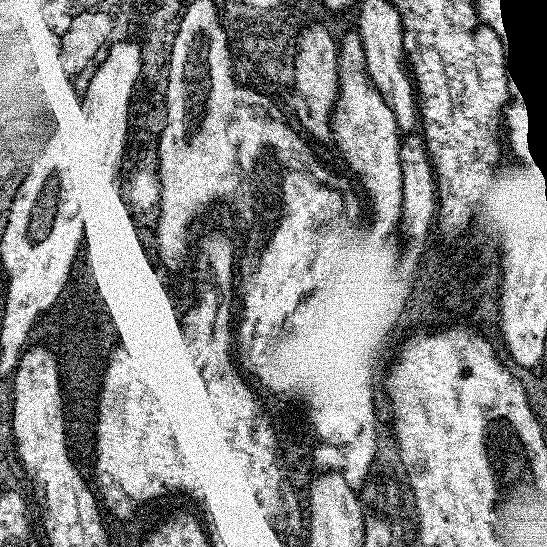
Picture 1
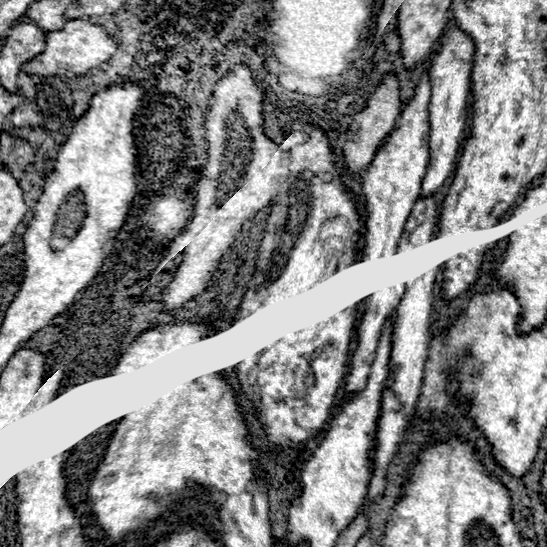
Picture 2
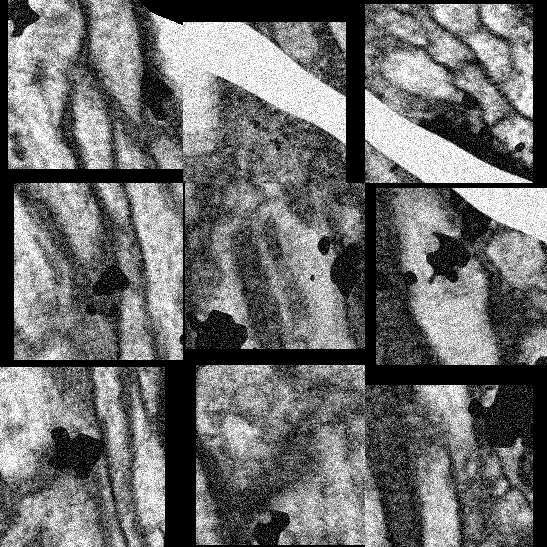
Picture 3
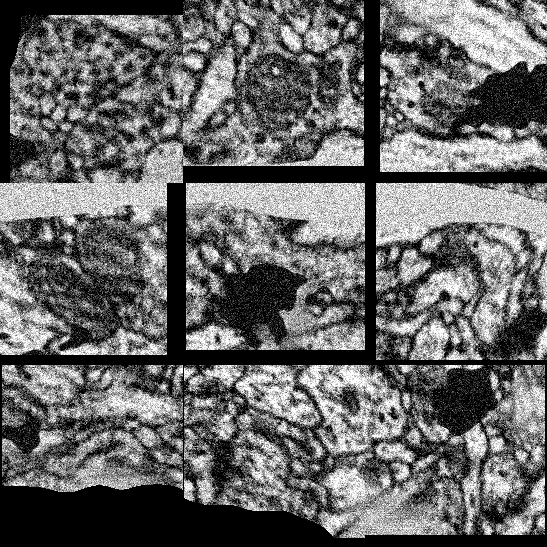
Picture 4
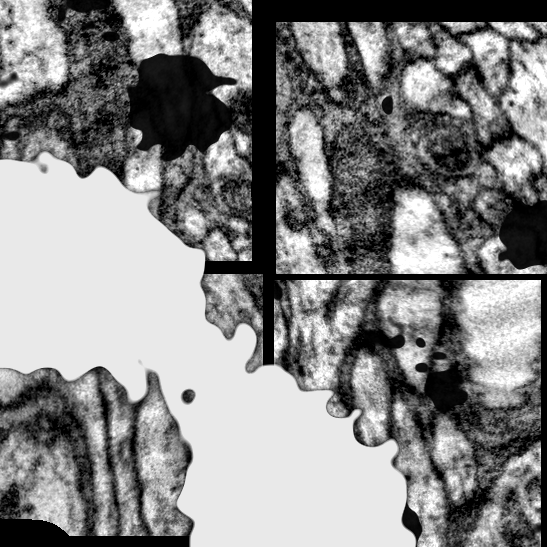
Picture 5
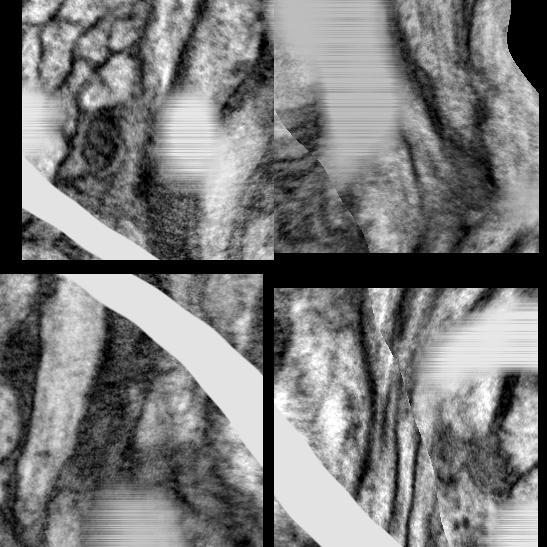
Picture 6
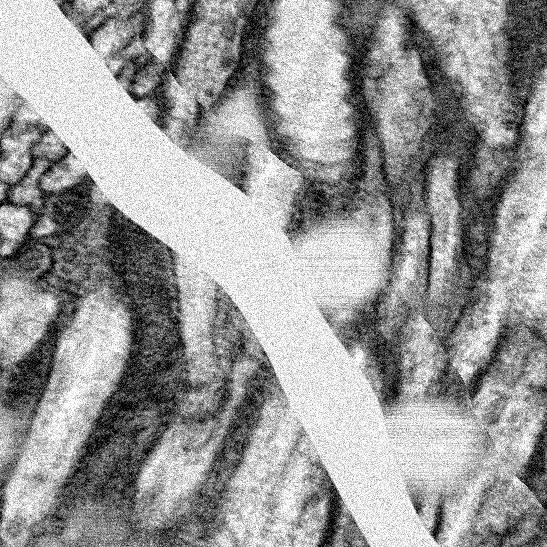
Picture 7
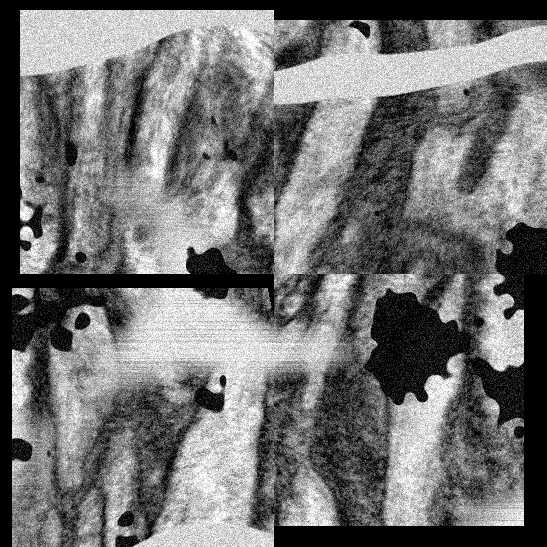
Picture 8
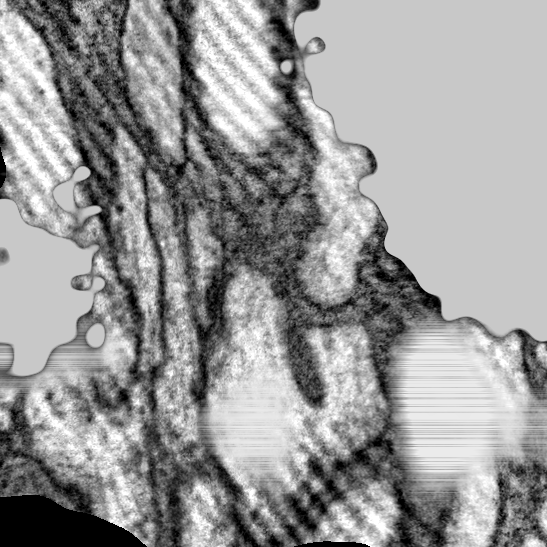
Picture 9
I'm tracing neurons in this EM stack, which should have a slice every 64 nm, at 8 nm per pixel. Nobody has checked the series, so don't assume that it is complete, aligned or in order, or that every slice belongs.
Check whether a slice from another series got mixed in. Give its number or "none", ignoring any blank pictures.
4

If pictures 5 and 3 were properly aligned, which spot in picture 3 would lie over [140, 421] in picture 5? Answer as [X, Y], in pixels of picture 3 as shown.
[138, 483]

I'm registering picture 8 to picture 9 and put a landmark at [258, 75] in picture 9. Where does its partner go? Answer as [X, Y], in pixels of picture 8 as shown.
[499, 346]

